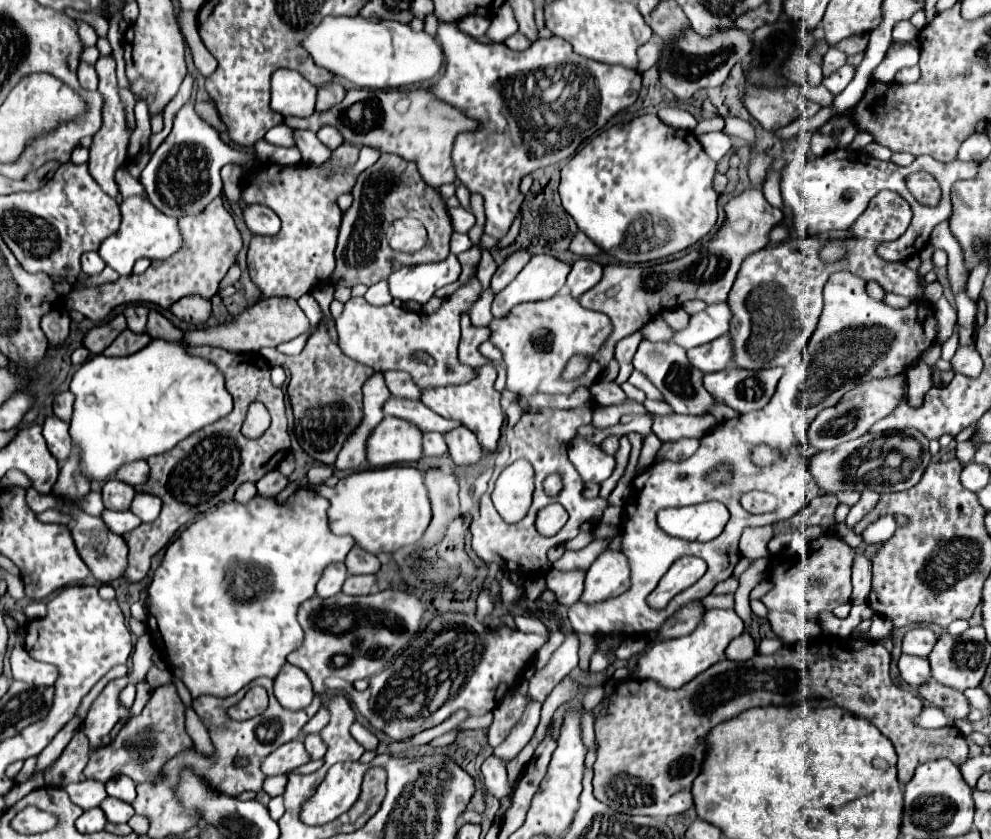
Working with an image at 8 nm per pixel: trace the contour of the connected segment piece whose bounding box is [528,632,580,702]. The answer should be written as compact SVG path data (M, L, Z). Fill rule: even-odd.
M570 632L564 644L550 656L548 664L542 670L536 670L534 676L530 678L530 698L544 702L552 688L578 666L578 650L580 650L580 640L576 632Z

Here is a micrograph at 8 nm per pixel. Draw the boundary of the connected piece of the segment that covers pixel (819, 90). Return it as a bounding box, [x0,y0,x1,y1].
[800,82,834,106]

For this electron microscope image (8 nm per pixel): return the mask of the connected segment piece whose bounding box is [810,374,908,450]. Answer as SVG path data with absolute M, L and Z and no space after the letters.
M896 374L894 378L872 378L854 386L854 390L844 394L838 404L822 410L816 416L810 428L810 444L816 446L818 450L832 450L842 442L864 436L874 422L890 414L890 410L894 410L902 402L902 398L906 396L906 386L908 386L906 374Z

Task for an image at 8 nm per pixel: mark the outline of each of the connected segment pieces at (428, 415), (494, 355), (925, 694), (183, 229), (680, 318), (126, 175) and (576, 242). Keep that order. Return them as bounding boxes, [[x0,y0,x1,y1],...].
[[384,398,460,432],[480,342,502,362],[918,678,970,720],[66,196,242,322],[662,308,690,330],[116,166,144,198],[570,232,600,258]]

